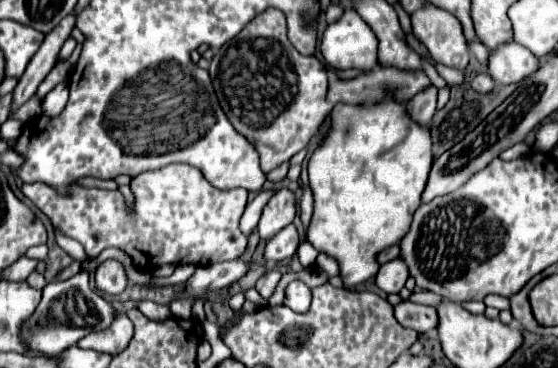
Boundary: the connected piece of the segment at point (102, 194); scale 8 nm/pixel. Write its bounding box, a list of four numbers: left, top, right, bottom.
[22,164,248,272]

